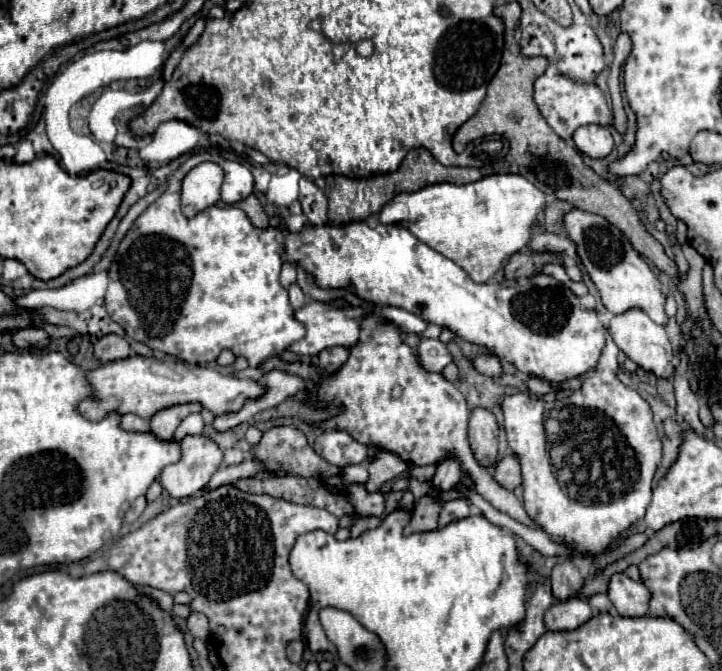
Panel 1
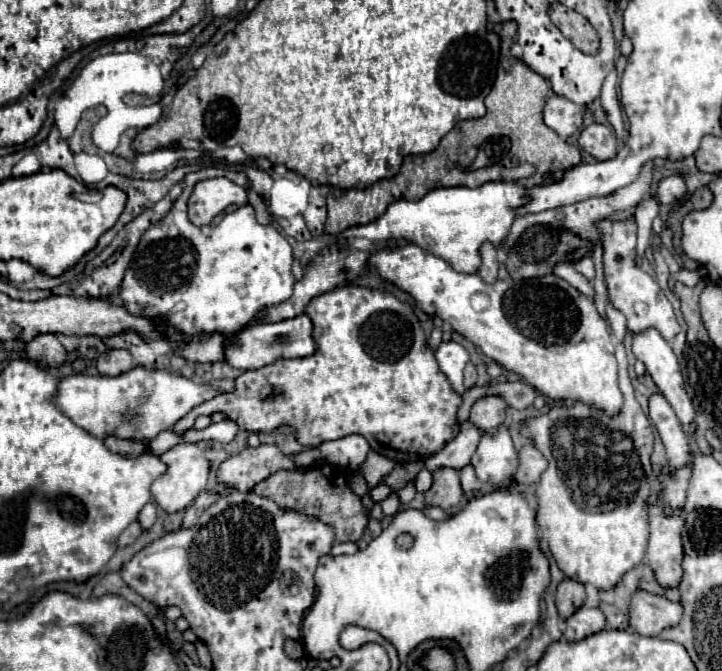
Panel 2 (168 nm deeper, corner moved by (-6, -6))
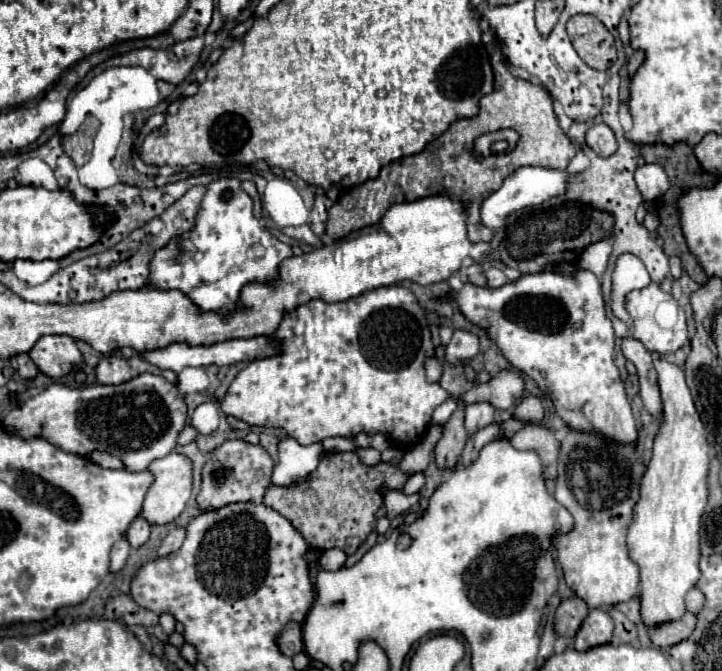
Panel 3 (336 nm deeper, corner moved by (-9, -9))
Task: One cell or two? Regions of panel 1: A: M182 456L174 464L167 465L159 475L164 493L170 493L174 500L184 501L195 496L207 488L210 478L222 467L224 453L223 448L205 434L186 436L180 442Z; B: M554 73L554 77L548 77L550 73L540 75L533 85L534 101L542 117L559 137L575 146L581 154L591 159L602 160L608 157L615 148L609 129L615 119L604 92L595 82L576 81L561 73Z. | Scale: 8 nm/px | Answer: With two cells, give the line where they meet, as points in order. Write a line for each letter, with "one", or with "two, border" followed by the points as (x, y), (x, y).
A: one
B: two, border (609, 127), (593, 123), (584, 124), (572, 134), (572, 143)

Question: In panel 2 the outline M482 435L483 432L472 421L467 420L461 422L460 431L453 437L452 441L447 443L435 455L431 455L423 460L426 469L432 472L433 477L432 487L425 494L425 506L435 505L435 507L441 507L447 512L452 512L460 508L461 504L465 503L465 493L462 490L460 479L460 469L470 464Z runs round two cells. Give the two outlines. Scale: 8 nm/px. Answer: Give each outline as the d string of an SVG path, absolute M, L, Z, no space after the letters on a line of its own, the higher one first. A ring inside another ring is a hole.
M467 420L460 423L460 431L443 449L423 460L426 469L434 471L439 468L451 467L462 469L470 464L473 454L478 448L483 432Z
M451 467L439 468L432 472L432 487L426 491L425 506L435 505L447 512L460 508L465 503L460 470Z

